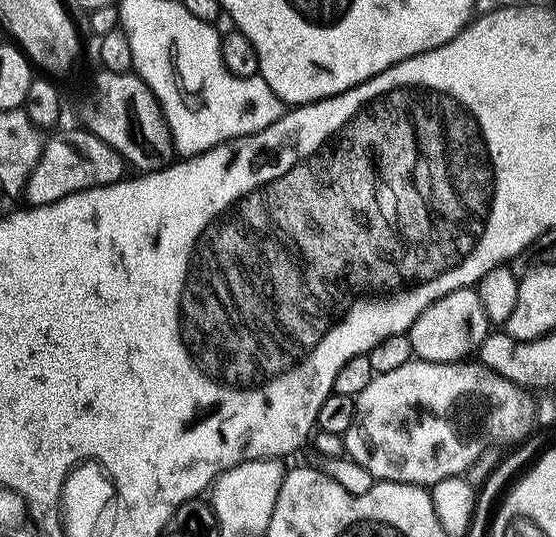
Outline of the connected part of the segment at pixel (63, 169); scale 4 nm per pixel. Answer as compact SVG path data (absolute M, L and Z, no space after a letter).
M81 127L66 129L63 133L57 133L55 132L53 135L50 135L55 135L55 137L47 136L45 138L40 159L36 163L36 167L26 184L24 197L25 200L30 200L29 204L31 206L56 203L73 193L79 193L92 187L111 185L112 183L123 180L127 176L128 166L126 160L115 149L108 147L108 143L104 143L104 139L92 135L88 130Z

